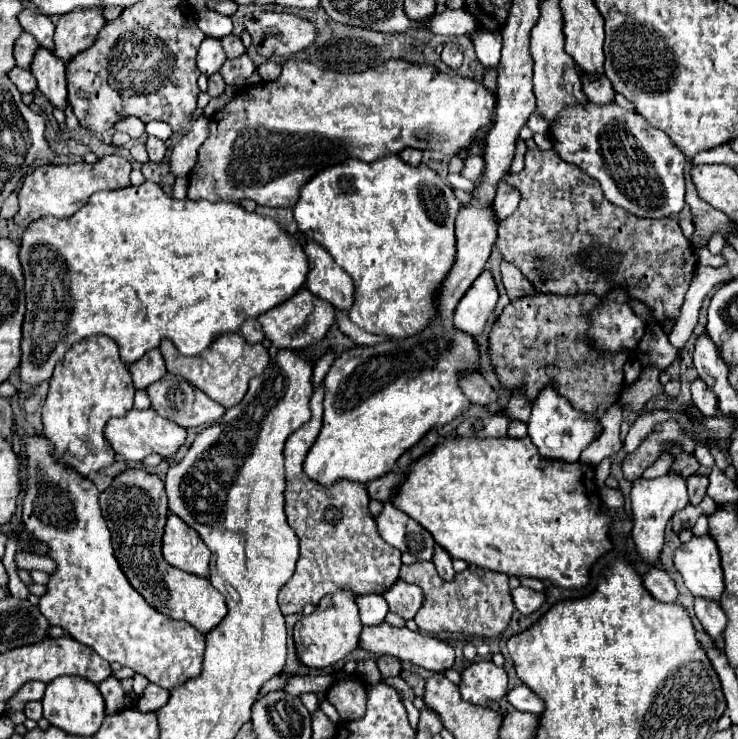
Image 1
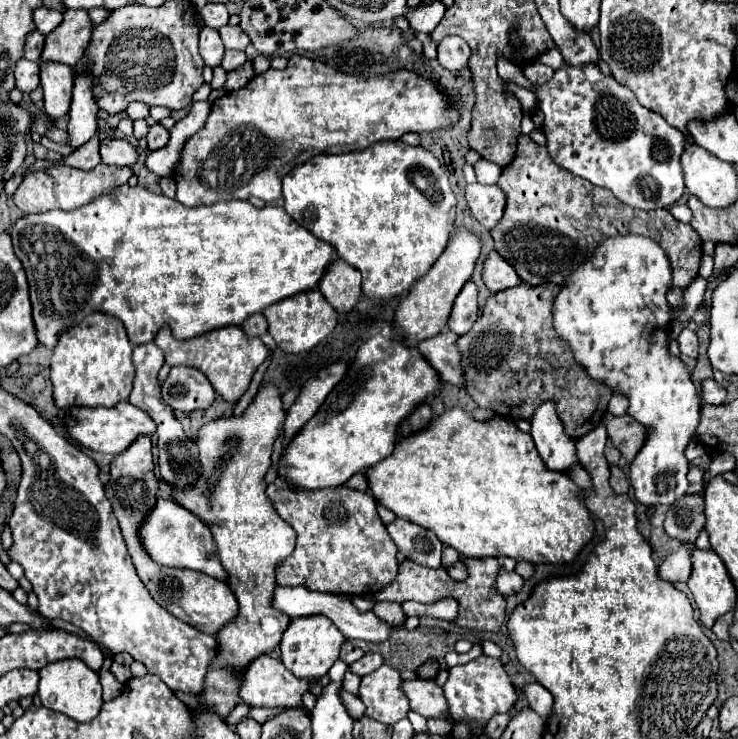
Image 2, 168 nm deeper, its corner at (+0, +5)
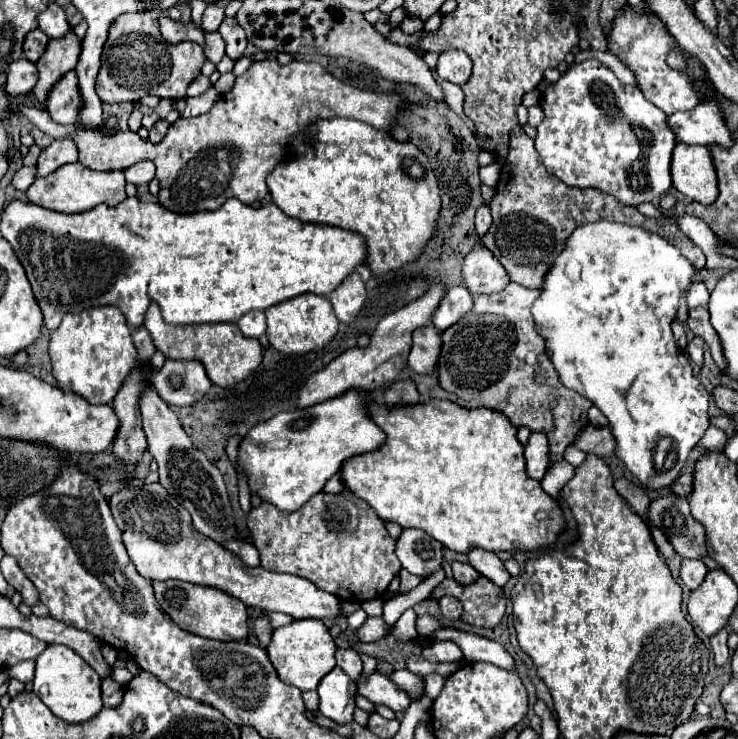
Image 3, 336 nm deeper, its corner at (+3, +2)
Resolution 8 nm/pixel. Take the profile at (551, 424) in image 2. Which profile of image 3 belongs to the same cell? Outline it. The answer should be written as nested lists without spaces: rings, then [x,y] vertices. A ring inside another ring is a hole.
[[[531,434],[527,446],[525,446],[525,472],[529,478],[541,480],[547,470],[545,454],[549,454],[549,444],[545,442],[545,434]]]

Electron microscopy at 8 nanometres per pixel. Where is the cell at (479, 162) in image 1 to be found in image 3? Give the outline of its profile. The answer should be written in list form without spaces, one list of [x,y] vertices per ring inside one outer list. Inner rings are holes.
[[[493,162],[493,164],[489,164],[489,166],[483,166],[481,172],[479,172],[479,176],[481,176],[481,182],[483,182],[485,186],[495,186],[497,180],[499,180],[499,164]]]

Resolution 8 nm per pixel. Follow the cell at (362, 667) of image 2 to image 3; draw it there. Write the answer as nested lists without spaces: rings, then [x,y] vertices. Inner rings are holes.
[[[337,648],[335,660],[337,660],[337,666],[347,672],[349,678],[353,678],[353,680],[359,678],[359,674],[363,670],[363,662],[361,662],[361,656],[359,656],[357,650],[353,650],[353,648]]]

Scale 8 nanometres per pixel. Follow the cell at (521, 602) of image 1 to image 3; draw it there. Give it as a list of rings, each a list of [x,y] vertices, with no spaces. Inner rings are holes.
[[[475,548],[475,550],[469,550],[467,558],[469,558],[469,564],[471,564],[477,572],[481,572],[485,578],[493,580],[493,582],[495,582],[497,586],[501,586],[501,588],[503,588],[505,582],[511,578],[509,572],[505,570],[503,562],[501,562],[501,560],[497,558],[497,554],[493,554],[493,552]]]

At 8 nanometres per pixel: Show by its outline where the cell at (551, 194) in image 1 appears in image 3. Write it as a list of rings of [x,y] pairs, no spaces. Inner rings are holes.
[[[515,126],[511,132],[509,156],[503,164],[495,196],[487,206],[491,210],[493,224],[485,234],[485,246],[507,270],[511,282],[517,282],[525,288],[541,288],[541,278],[545,276],[545,270],[549,270],[549,266],[553,264],[553,258],[561,252],[561,246],[565,246],[565,238],[569,238],[569,234],[579,224],[595,220],[617,220],[643,226],[645,230],[661,234],[665,240],[673,242],[693,262],[693,266],[705,266],[705,256],[701,248],[677,228],[673,218],[647,218],[637,208],[625,206],[609,194],[601,194],[601,190],[581,190],[557,182],[557,178],[553,178],[545,170],[533,140],[525,134],[521,126]]]

